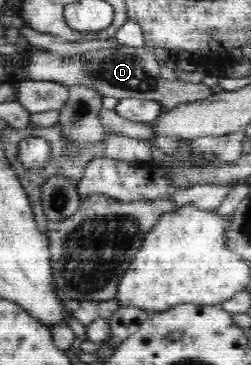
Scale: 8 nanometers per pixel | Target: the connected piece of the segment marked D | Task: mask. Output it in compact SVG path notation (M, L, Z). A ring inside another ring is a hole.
M109 47L82 54L76 54L69 57L63 57L46 50L31 49L30 56L28 57L27 67L25 67L25 77L33 81L54 81L61 85L82 85L89 89L98 91L101 95L107 97L115 97L115 99L142 99L142 100L159 100L162 107L165 109L177 107L179 103L195 103L196 100L207 99L208 96L212 95L210 82L169 82L159 74L160 65L155 60L155 56L145 50L145 48L137 47Z

